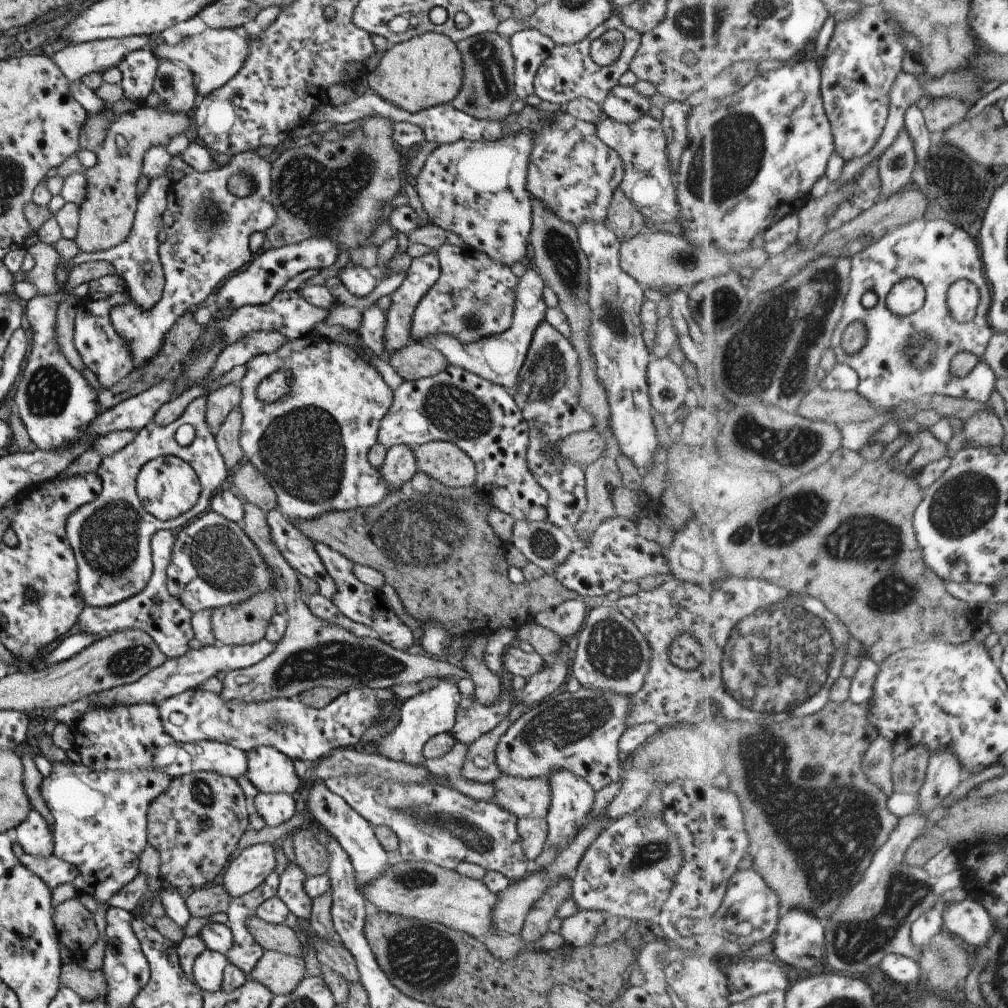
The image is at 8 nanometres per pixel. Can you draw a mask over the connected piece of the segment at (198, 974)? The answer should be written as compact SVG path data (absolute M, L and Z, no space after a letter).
M204 949L193 962L193 975L200 990L220 991L223 972L228 963L226 955L218 951Z

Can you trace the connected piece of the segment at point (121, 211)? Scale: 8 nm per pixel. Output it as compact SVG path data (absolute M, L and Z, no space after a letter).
M146 105L129 113L123 113L111 125L102 146L97 150L95 167L85 172L87 178L87 195L85 201L79 205L79 229L75 242L80 253L102 252L124 242L133 227L137 202L140 199L137 184L143 173L143 158L145 152L152 147L165 147L176 135L184 134L191 126L187 113L177 113L168 109L152 109Z

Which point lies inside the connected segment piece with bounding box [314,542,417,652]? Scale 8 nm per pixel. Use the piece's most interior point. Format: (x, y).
(361, 603)

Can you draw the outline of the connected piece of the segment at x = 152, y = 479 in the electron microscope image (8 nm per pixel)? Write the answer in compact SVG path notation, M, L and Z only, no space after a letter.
M164 455L148 461L138 473L136 488L144 510L161 521L175 519L190 510L198 502L202 490L196 471L189 462L176 455Z

